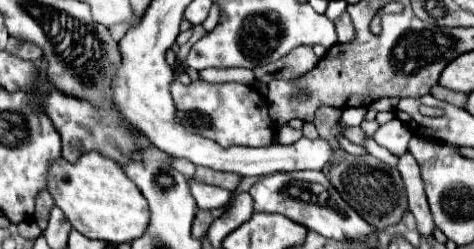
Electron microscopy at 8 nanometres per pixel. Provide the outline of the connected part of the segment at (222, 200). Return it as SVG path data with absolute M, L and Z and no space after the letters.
M190 183L190 193L196 199L200 209L218 209L224 207L232 193L222 189L222 187L212 187L212 185L202 185L202 183Z

